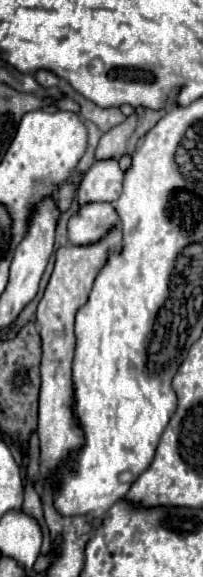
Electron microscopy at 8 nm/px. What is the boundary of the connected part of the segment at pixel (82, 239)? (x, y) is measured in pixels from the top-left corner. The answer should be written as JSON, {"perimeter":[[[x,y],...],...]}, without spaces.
{"perimeter":[[[89,202],[79,208],[69,220],[69,242],[91,244],[101,240],[111,226],[117,224],[117,212],[109,202]]]}

